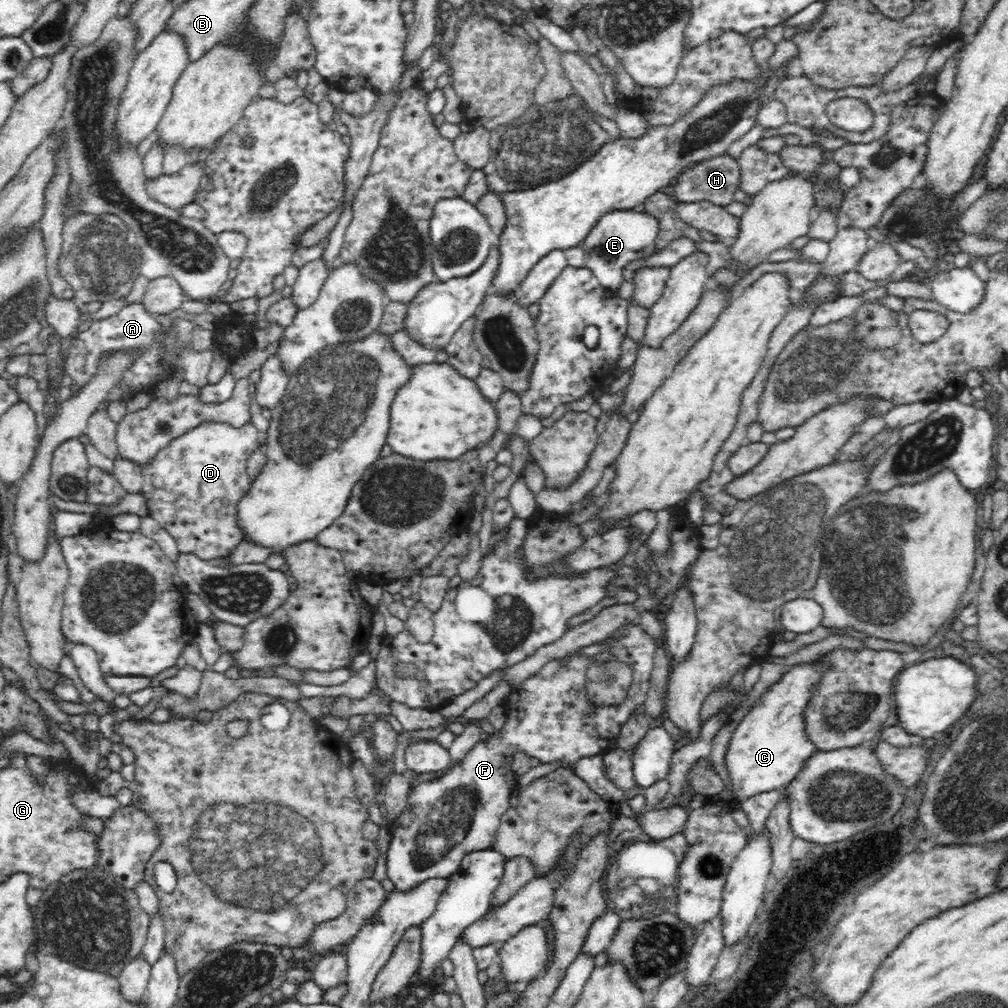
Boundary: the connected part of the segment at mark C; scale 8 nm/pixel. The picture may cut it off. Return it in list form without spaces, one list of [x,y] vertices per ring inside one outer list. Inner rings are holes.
[[[808,664],[794,666],[759,698],[733,731],[724,761],[736,805],[757,794],[784,788],[796,778],[805,760],[817,751],[804,733],[802,710],[812,698],[814,682],[820,680],[822,672]]]

